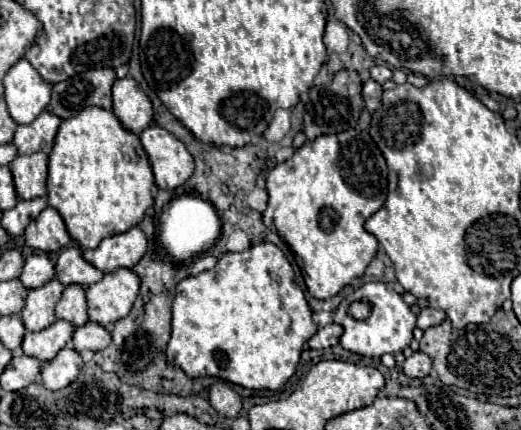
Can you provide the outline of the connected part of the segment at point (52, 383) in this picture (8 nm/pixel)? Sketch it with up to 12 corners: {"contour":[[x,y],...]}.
{"contour":[[66,346],[40,370],[48,390],[62,390],[82,368],[80,354]]}

